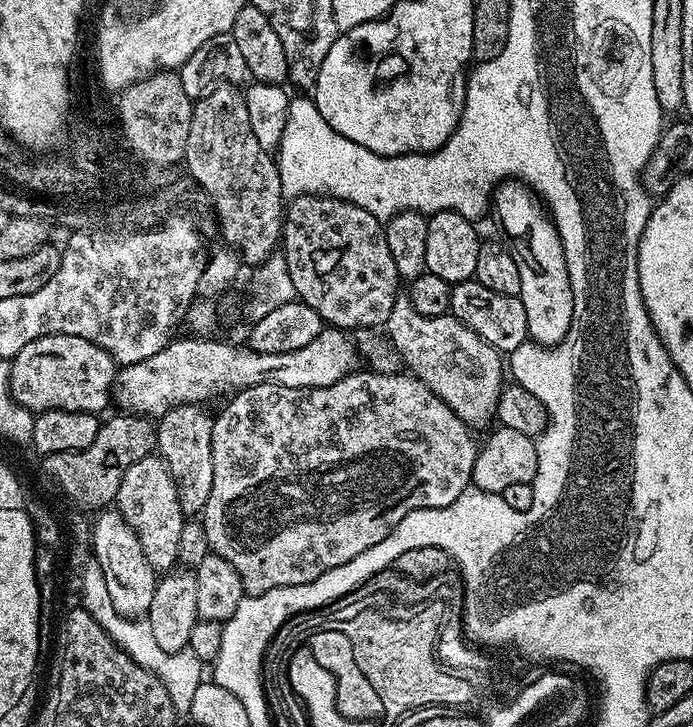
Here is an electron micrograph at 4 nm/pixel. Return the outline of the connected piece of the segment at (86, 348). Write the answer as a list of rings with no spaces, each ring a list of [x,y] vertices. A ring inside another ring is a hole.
[[[54,334],[34,339],[13,355],[9,365],[11,396],[16,403],[33,413],[58,410],[59,408],[103,413],[103,408],[112,400],[112,386],[116,382],[118,371],[116,359],[110,354],[106,354],[106,350],[102,350],[102,346],[94,346],[94,342],[86,342],[86,338],[78,338],[74,334]]]

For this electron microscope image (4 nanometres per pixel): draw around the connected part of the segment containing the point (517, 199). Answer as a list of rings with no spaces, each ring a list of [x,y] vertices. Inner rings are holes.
[[[505,179],[495,185],[495,196],[496,216],[505,234],[512,239],[512,257],[514,262],[518,262],[518,278],[522,278],[519,297],[522,306],[526,306],[528,340],[541,346],[561,344],[570,330],[574,306],[570,274],[566,270],[566,254],[556,225],[546,215],[545,209],[532,201],[533,193],[523,182]]]

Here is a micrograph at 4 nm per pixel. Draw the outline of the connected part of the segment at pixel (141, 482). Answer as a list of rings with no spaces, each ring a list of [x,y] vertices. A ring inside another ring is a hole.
[[[149,454],[134,462],[134,466],[122,474],[122,486],[118,486],[114,508],[122,514],[122,518],[126,518],[134,534],[138,534],[138,542],[142,542],[142,554],[146,554],[146,562],[150,562],[157,573],[164,574],[177,567],[178,538],[181,537],[186,517],[178,506],[174,478],[159,455]]]

